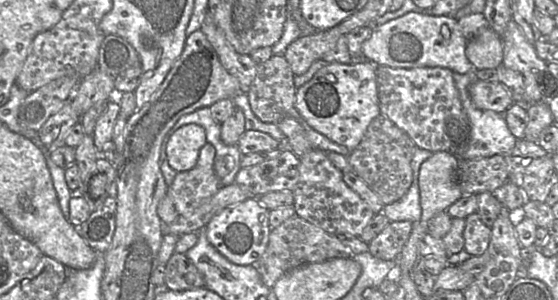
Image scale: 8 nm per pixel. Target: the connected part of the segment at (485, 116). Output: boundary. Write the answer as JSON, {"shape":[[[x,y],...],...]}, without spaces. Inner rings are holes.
{"shape":[[[475,70],[466,74],[453,72],[453,78],[471,125],[466,149],[455,156],[459,159],[476,159],[516,153],[518,139],[510,132],[504,114],[478,109],[471,100],[469,87],[477,80]]]}

